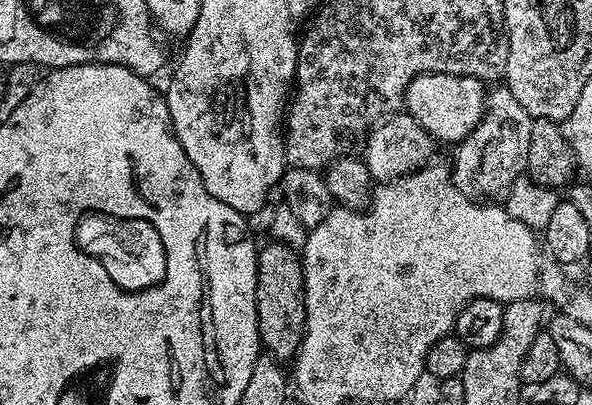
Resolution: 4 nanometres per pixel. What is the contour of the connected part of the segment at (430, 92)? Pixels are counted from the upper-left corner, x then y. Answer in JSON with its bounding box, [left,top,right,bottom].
[403,74,487,143]

